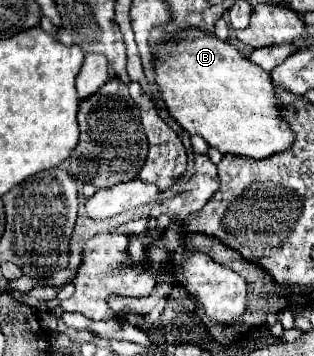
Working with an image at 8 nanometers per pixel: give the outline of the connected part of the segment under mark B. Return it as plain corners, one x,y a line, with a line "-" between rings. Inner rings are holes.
186,30
180,32
180,36
174,36
174,40
166,40
166,36
160,38
160,42
152,48
152,66
154,66
154,82
170,116
188,134
202,136
210,146
218,148
222,154
262,160
292,146
294,132
278,116
280,106
274,100
270,74
258,68
256,64
250,64
250,60
238,50
238,46
220,40
216,34

